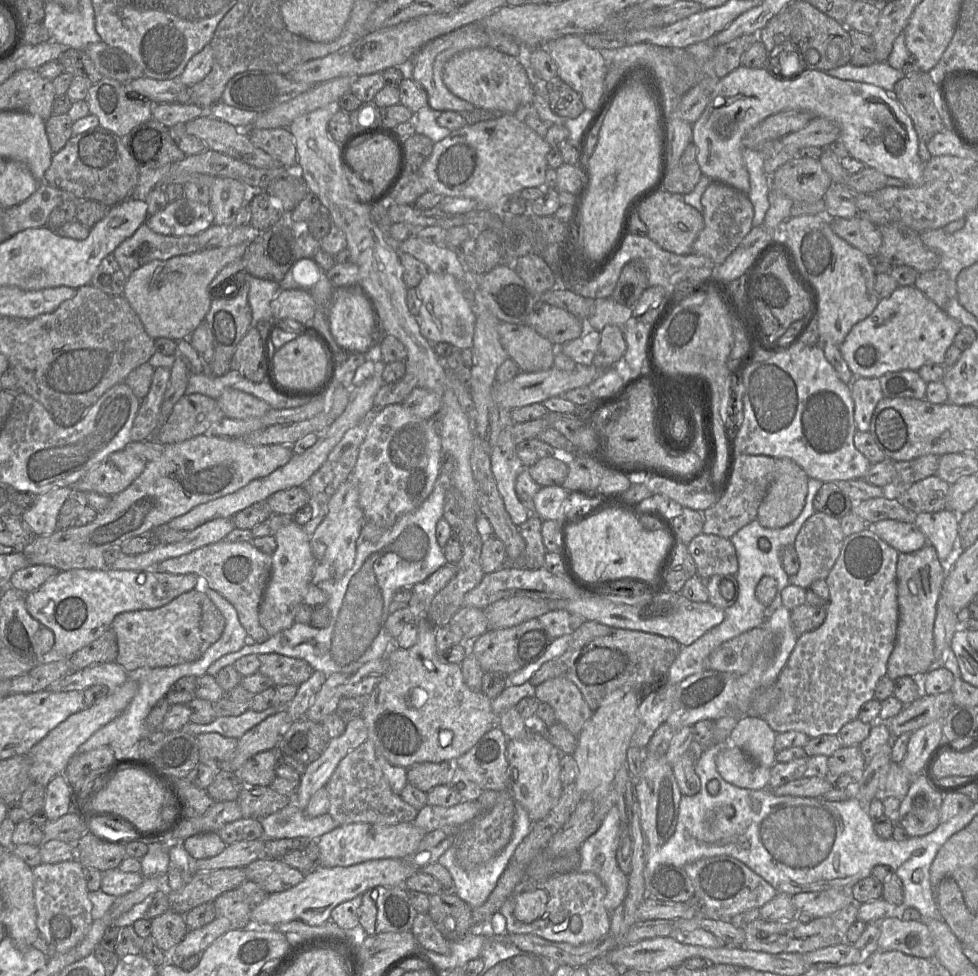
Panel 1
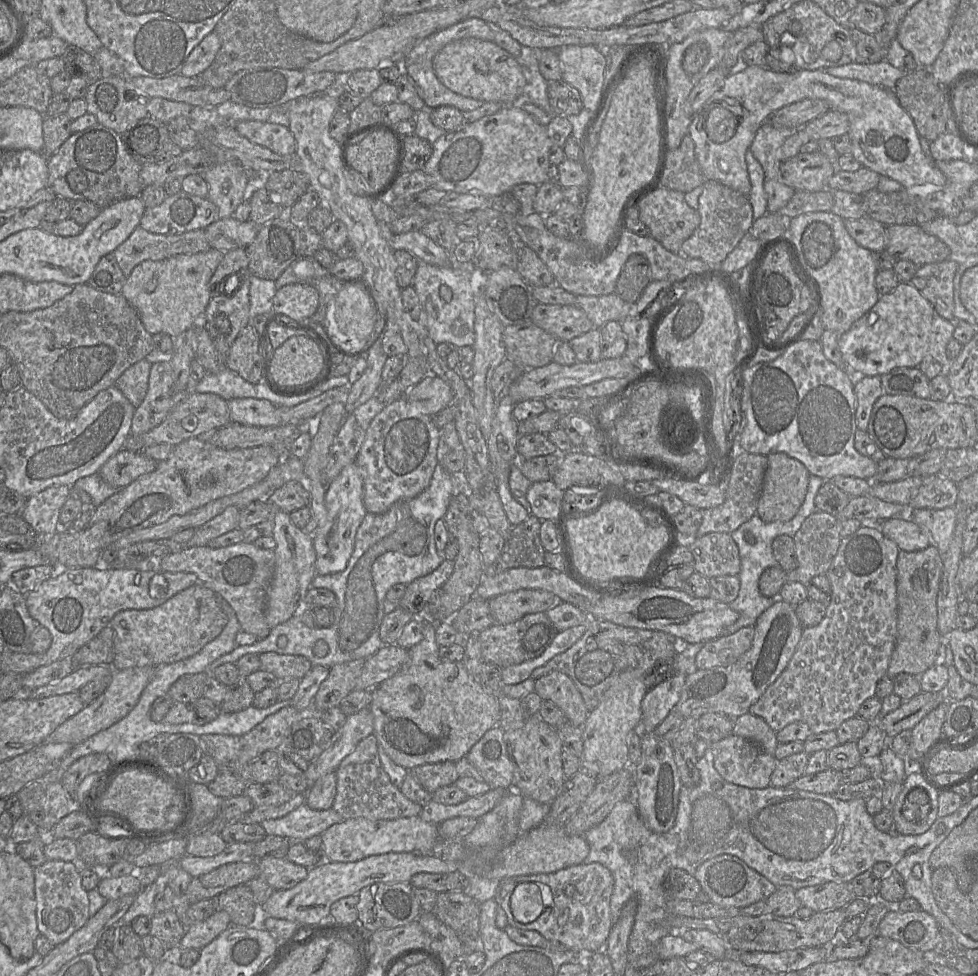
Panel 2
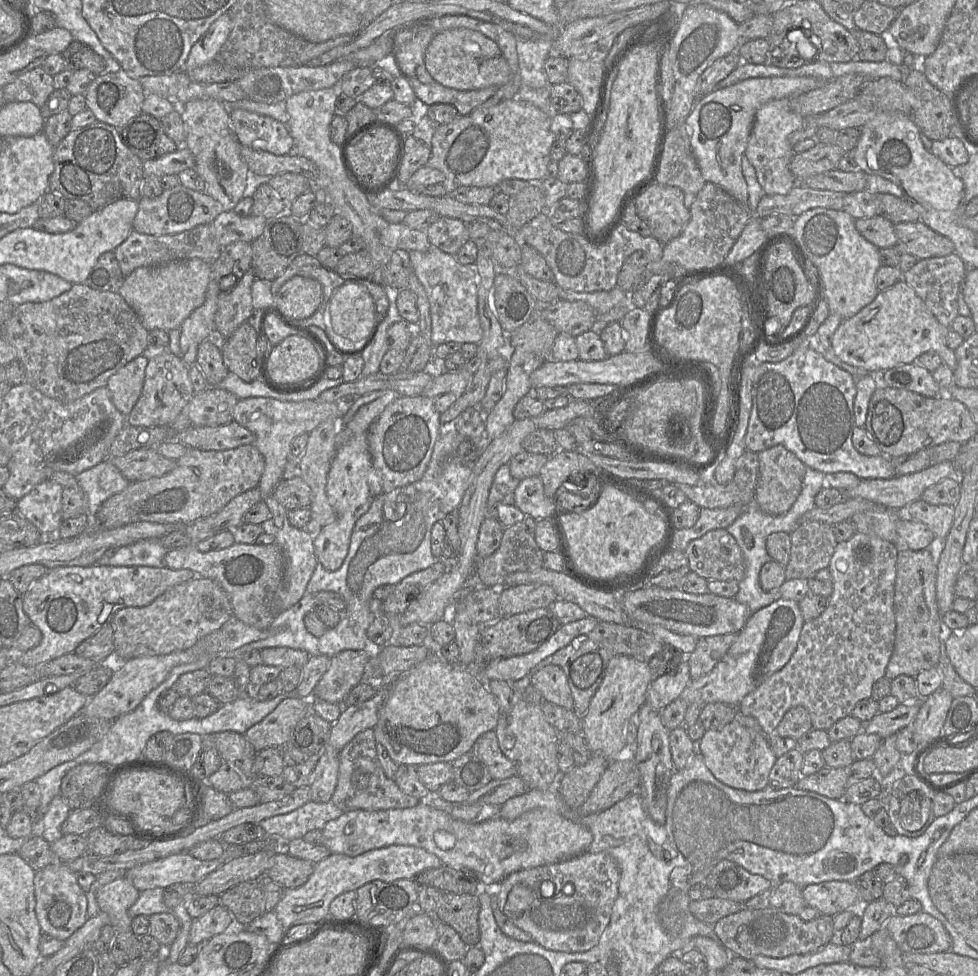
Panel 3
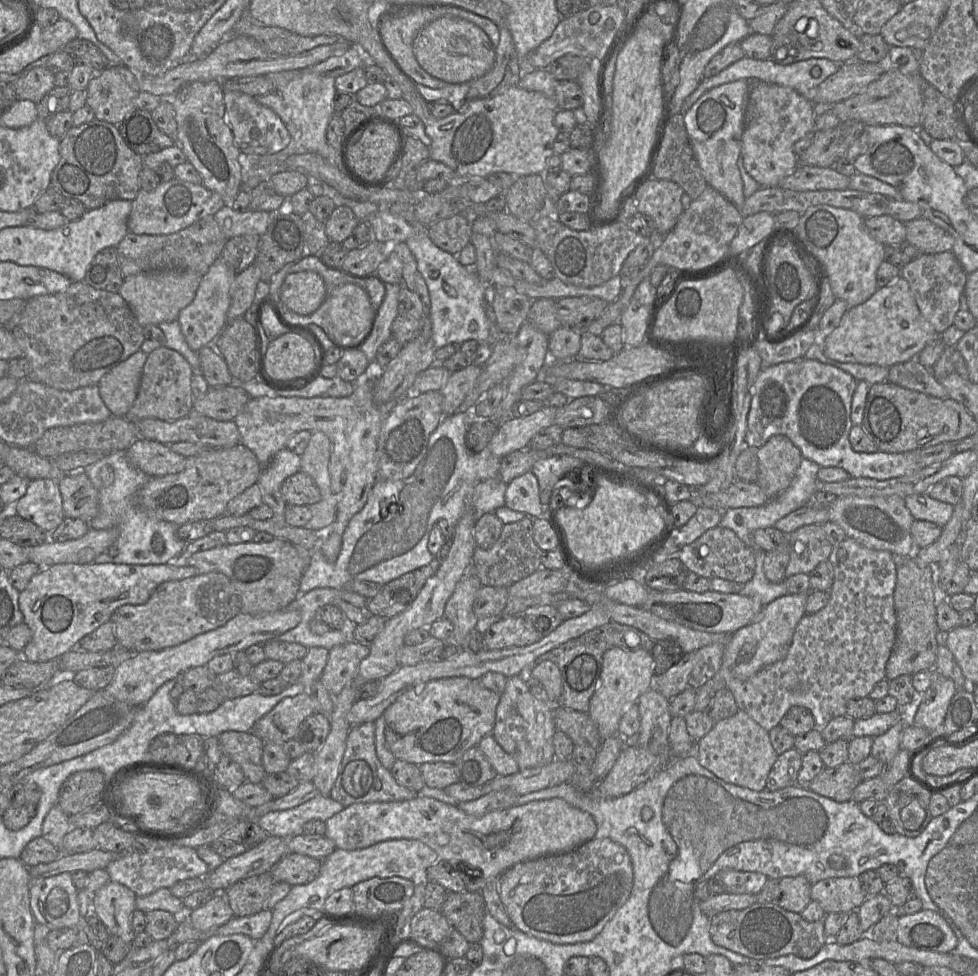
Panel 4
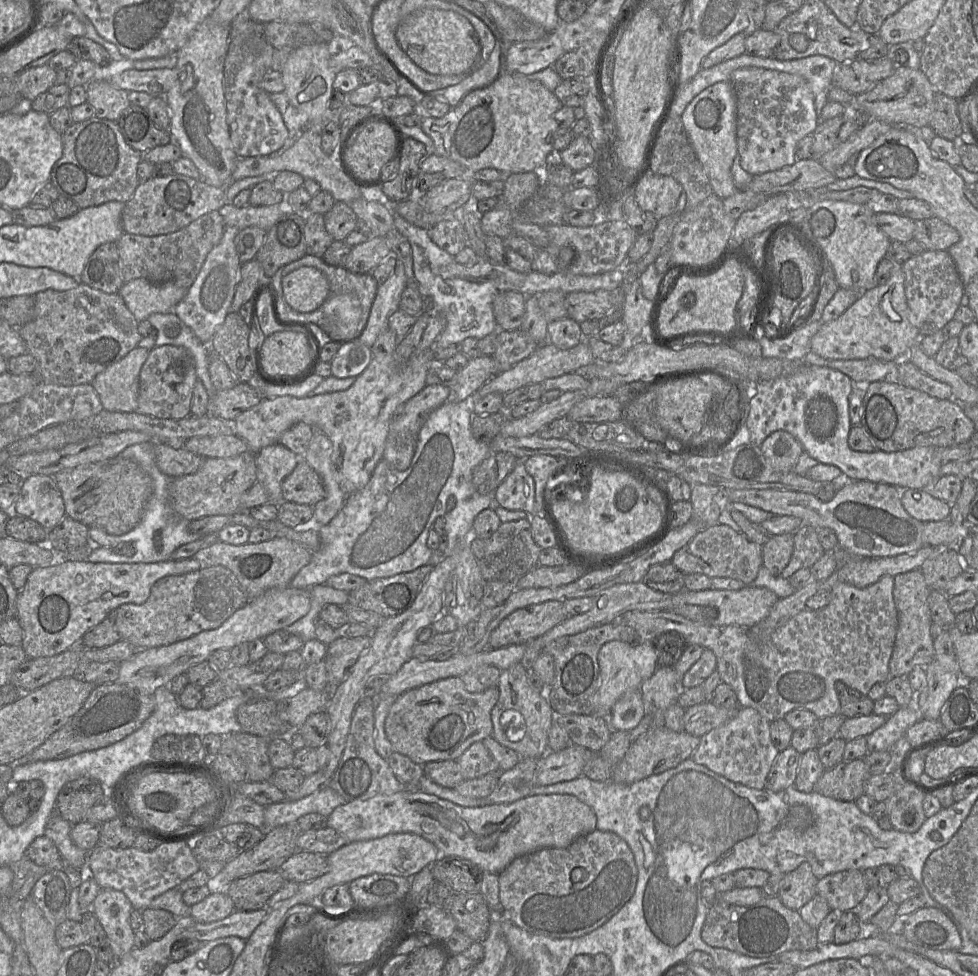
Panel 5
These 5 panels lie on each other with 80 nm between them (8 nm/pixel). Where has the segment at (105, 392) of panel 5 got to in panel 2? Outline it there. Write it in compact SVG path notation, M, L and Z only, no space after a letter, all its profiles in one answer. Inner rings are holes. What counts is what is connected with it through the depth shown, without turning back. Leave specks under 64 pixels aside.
M147 359L140 360L126 369L115 383L135 408L147 394L151 365Z

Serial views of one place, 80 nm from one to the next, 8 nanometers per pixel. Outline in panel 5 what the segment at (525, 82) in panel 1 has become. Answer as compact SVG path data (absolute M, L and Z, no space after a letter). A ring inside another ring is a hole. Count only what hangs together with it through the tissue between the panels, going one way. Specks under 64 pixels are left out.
M422 9L409 15L397 27L396 38L410 59L430 74L469 74L479 62L481 46L473 25L451 10Z

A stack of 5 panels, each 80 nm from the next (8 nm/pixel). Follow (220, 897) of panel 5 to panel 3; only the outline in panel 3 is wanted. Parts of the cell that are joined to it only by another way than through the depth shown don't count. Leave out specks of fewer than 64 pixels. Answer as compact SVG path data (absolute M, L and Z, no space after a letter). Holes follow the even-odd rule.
M218 904L206 914L192 919L189 932L189 943L202 945L215 935L229 931L234 925L231 913Z

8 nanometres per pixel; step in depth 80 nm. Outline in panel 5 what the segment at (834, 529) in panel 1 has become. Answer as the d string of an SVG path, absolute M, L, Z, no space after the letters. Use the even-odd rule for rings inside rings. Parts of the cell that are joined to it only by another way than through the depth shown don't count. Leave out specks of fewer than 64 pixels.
M802 525L794 532L793 537L793 553L788 565L781 573L781 577L785 579L802 568L811 568L826 553L819 542L815 527Z

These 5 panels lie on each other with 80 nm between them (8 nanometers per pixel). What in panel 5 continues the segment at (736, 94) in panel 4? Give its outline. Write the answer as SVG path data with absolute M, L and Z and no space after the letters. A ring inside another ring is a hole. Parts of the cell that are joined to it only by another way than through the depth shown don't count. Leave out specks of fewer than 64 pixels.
M730 81L718 82L699 93L681 115L689 142L705 172L715 195L721 199L738 190L734 184L731 167L737 150L737 102Z

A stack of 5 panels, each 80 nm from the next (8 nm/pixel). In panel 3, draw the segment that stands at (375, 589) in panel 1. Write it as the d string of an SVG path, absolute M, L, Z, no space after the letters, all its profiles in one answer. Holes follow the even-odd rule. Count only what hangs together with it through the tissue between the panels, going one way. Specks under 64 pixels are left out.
M455 419L449 423L441 424L440 435L435 442L430 462L423 477L414 483L373 497L367 512L355 523L348 553L341 567L335 571L330 571L318 562L307 585L307 593L295 605L282 610L273 620L271 628L276 629L276 647L304 650L310 656L325 655L329 658L344 650L369 650L371 648L367 629L375 617L383 613L382 601L373 598L373 592L382 585L396 585L406 576L424 570L436 562L437 558L431 551L432 527L437 521L441 521L450 512L459 508L471 483L472 466L464 465L457 456L457 447L460 441L461 436L456 429ZM320 591L340 594L345 601L345 610L339 612L340 621L335 627L328 628L323 635L315 637L307 630L304 617L308 612L314 611L318 605L316 593Z

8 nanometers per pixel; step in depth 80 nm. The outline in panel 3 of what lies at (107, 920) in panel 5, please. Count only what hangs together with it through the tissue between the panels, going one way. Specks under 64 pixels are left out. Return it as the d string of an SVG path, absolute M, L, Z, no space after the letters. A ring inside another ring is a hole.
M122 877L105 884L96 892L100 911L105 912L116 931L131 930L132 919L129 908L136 902L140 892L133 884Z

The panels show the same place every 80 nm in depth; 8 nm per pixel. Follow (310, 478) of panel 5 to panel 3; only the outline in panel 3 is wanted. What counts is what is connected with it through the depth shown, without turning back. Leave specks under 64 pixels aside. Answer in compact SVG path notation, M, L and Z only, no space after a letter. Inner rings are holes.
M300 475L282 478L275 487L273 496L287 510L308 508L312 501L312 491Z

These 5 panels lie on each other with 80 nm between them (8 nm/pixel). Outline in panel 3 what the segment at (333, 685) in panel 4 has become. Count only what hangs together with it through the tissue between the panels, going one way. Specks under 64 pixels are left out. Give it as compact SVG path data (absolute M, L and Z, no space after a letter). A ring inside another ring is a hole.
M344 650L332 656L313 695L329 703L342 704L349 691L364 680L369 658L369 650Z

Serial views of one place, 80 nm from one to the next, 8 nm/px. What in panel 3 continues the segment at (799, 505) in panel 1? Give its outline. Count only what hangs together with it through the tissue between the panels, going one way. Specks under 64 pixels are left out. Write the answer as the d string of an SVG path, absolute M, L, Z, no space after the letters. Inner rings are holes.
M776 445L758 453L759 473L754 504L764 513L777 516L787 513L797 500L806 466L783 445Z

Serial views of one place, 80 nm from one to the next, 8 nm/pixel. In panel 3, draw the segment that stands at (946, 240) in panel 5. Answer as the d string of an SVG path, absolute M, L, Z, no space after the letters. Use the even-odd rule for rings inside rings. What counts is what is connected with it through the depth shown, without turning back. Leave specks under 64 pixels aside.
M921 220L894 225L897 243L894 246L900 254L911 254L919 260L947 256L955 252L954 243L935 232Z

